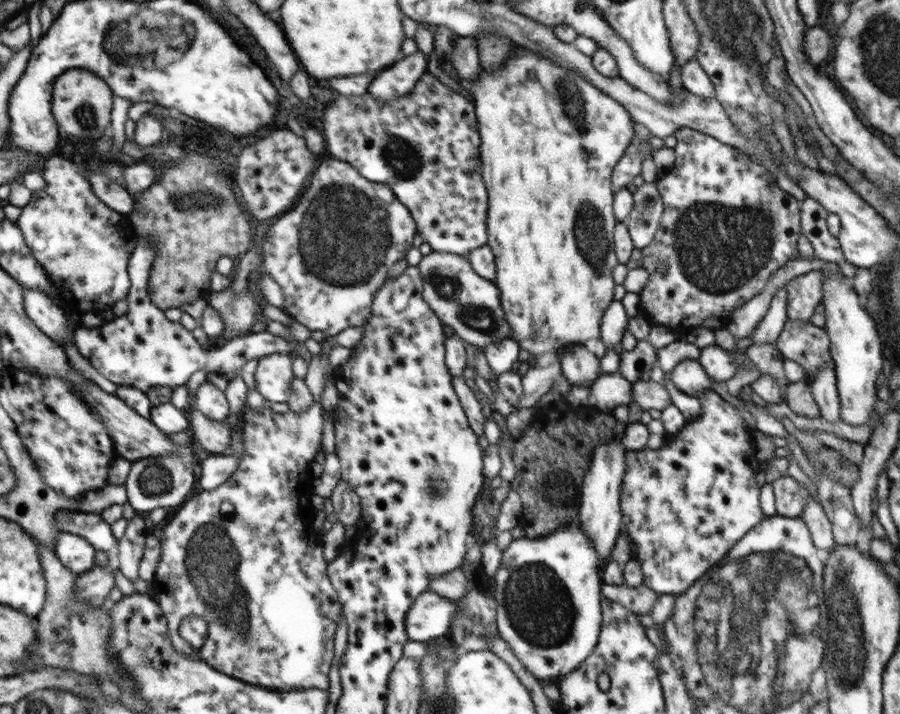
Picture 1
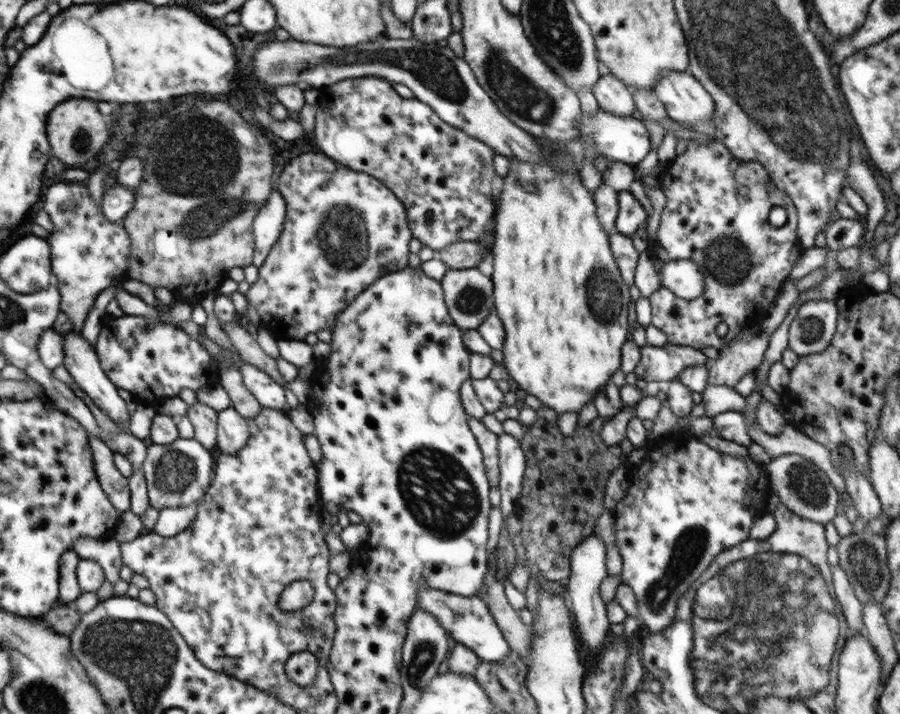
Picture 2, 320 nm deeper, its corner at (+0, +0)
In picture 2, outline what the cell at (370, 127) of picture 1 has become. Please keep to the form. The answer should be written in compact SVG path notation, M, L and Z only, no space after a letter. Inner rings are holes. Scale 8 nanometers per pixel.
M363 76L347 78L319 88L315 112L314 140L328 158L350 170L369 174L383 182L405 206L413 237L436 250L458 241L476 241L487 236L495 203L491 197L494 181L495 150L442 121L429 104L416 97L403 98L384 79Z

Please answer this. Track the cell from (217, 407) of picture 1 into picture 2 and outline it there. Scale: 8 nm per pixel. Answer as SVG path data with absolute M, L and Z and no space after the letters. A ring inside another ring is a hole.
M233 407L218 413L217 446L215 451L236 454L248 442L249 424Z

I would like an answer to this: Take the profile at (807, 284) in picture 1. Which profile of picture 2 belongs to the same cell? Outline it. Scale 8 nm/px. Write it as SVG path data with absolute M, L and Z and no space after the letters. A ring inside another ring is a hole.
M810 300L800 305L788 333L788 348L799 358L830 347L838 318L835 300Z

